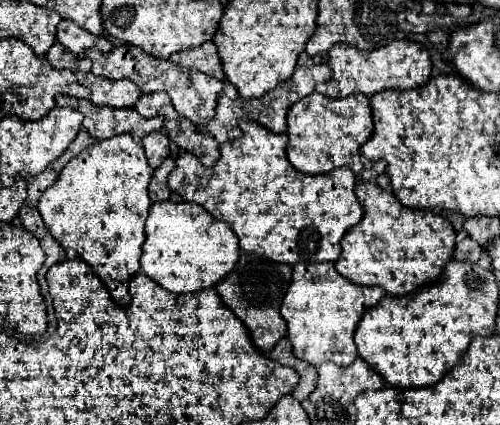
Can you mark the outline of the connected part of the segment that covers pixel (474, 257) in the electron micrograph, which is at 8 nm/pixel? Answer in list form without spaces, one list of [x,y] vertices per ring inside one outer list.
[[[466,237],[464,241],[460,241],[460,243],[456,243],[456,249],[454,249],[454,259],[458,259],[458,261],[468,261],[468,263],[476,263],[478,261],[478,257],[484,253],[484,249],[482,249],[482,245],[478,245],[474,239],[470,239],[470,237]]]

